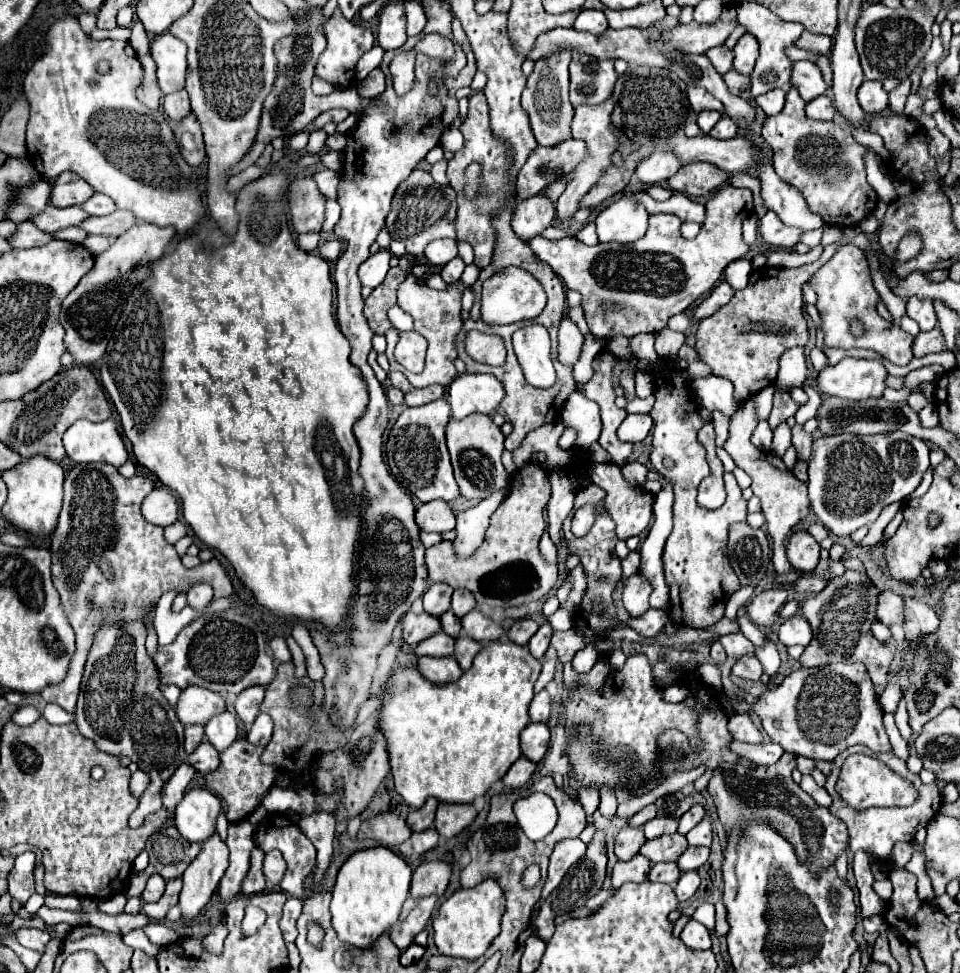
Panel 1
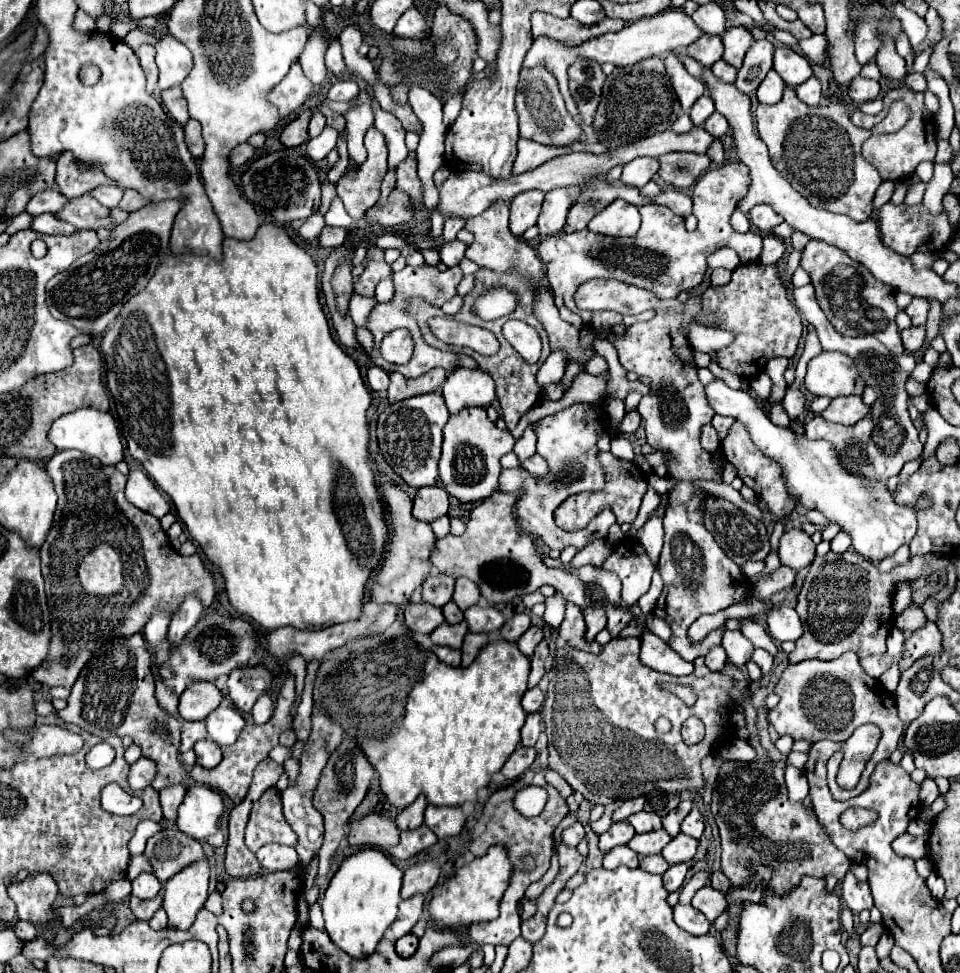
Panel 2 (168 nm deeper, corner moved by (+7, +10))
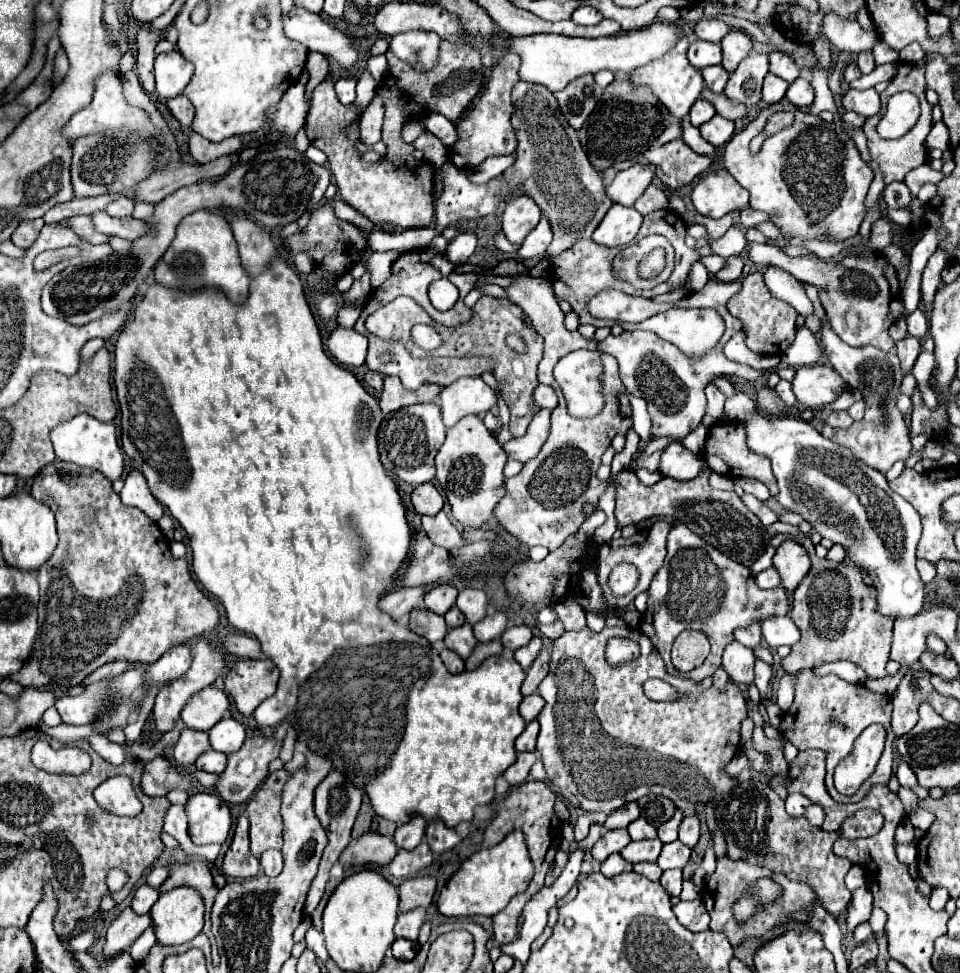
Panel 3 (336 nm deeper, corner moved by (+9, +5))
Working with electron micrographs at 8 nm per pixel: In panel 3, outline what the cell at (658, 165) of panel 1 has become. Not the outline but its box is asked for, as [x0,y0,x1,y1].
[607,165,653,207]

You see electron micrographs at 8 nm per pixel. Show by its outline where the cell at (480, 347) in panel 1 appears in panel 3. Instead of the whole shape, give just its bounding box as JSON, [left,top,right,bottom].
[411,325,441,351]

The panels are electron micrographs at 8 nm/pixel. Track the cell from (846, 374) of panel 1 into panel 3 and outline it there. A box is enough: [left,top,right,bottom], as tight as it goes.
[793,365,849,409]

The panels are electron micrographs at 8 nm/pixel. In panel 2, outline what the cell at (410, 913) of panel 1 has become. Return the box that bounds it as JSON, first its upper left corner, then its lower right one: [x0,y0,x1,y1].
[391,896,425,940]

